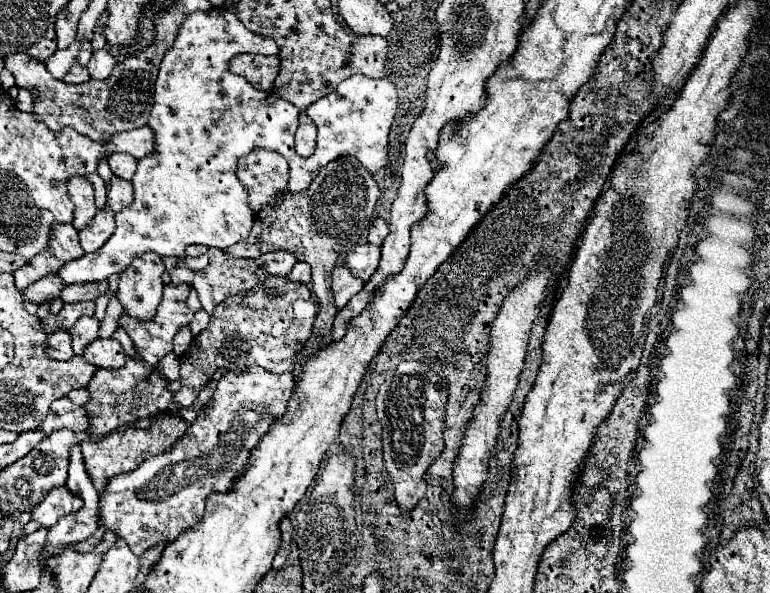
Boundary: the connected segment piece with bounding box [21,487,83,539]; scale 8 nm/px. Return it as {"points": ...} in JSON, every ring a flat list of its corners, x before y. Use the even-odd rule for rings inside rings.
{"points":[[55,487,53,491,49,491,49,495,33,509,31,513,31,521,23,527,21,531,21,539,25,539,25,535,35,533,37,529,45,527,53,527,53,523,57,523,63,515,69,515,71,511,77,511,83,507,83,501,79,497,73,497,65,487]]}

